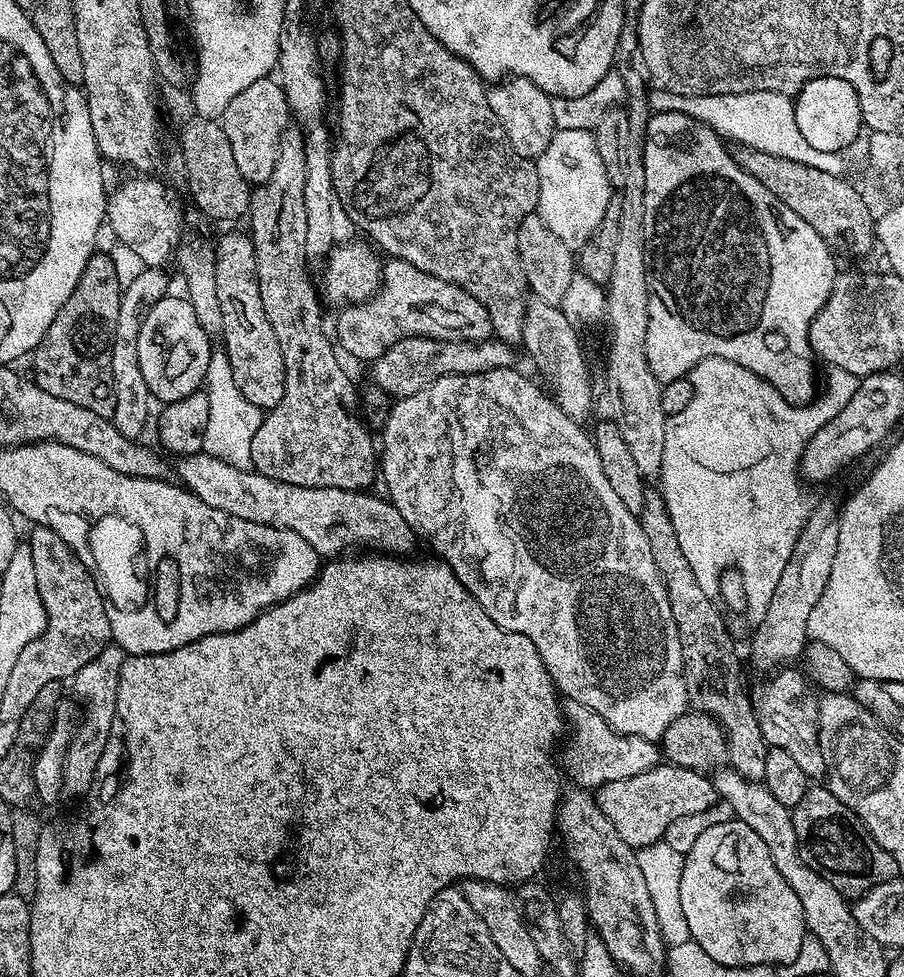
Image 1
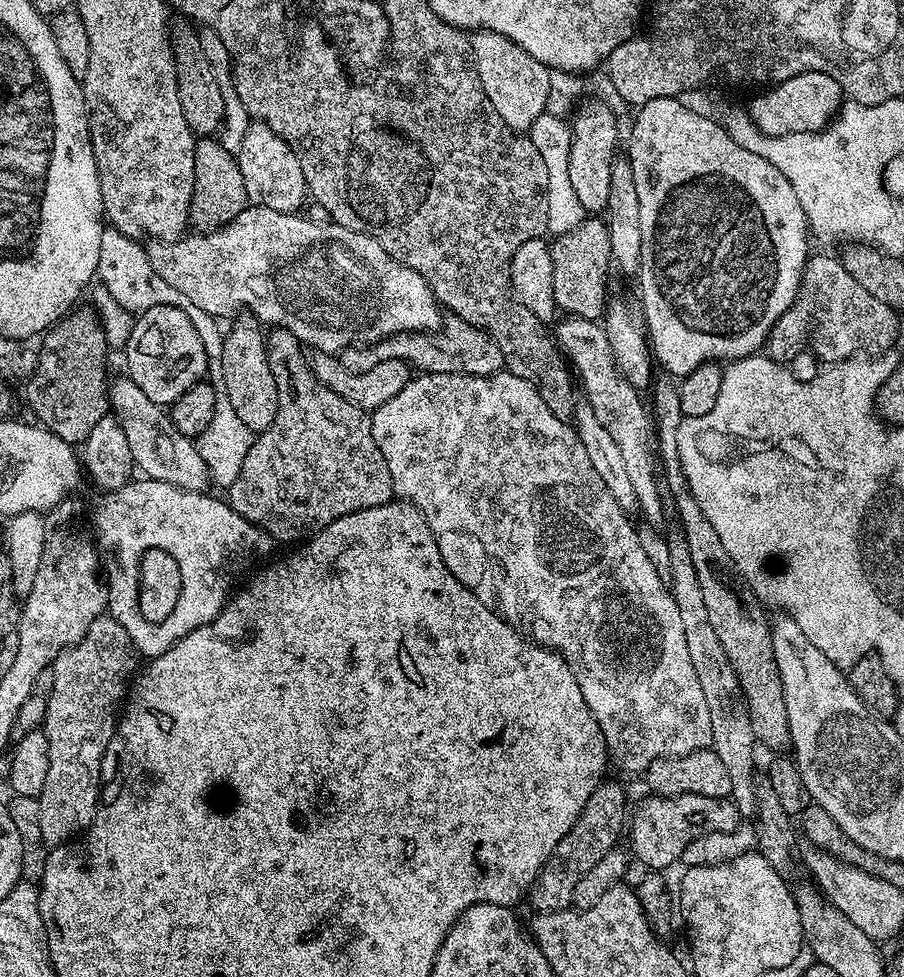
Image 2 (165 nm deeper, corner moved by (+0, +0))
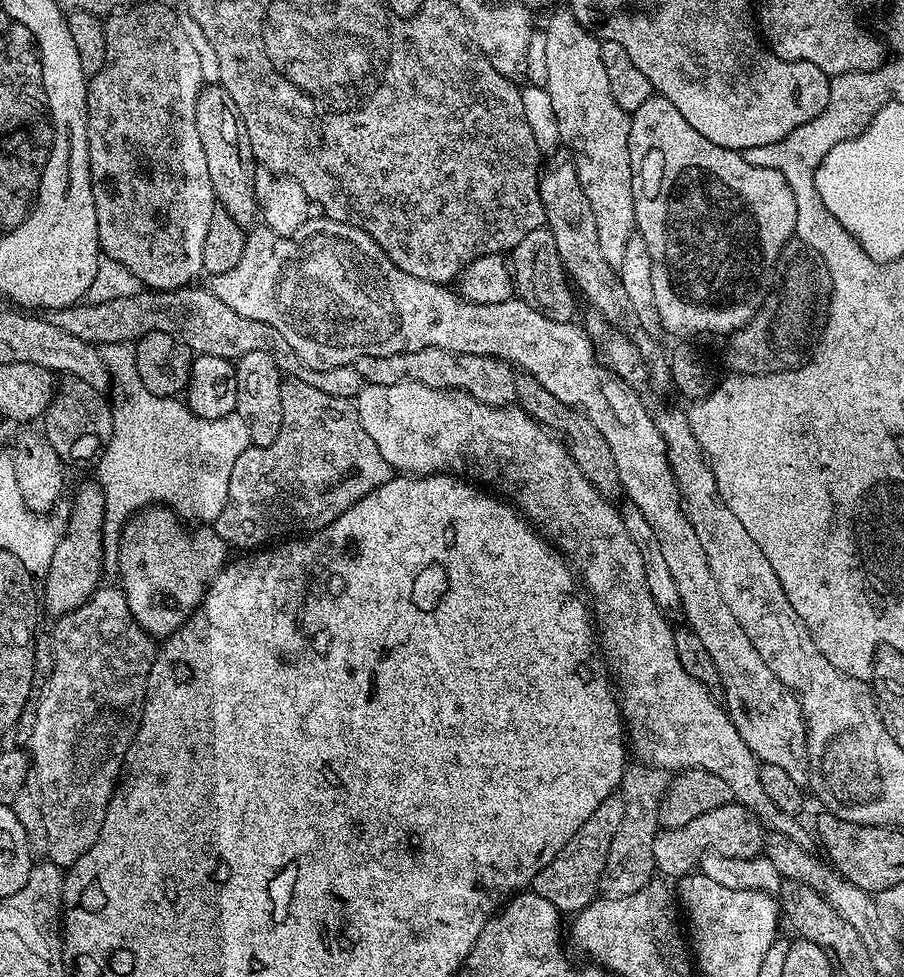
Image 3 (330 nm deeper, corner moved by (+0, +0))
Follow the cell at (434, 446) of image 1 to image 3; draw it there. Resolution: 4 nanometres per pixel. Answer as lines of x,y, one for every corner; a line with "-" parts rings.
397,378
393,384
364,384
354,398
362,430
374,438
374,446
382,450
382,458
390,462
393,470
414,476
459,474
488,490
495,490
507,498
530,521
533,528
559,550
576,573
583,591
592,595
594,627
602,655
618,685
620,711
626,725
626,740
636,751
635,759
654,768
687,770
701,768
718,774
730,786
733,801
750,810
772,832
780,832
792,840
803,841
804,828
796,816
786,814
774,806
762,787
760,761
750,746
742,742
742,734
734,730
734,722
727,711
712,697
713,693
698,678
690,678
686,666
678,658
674,646
674,628
668,625
665,613
656,605
646,586
646,570
638,546
626,534
615,503
600,493
578,470
567,448
547,428
543,428
519,406
495,408
446,388
431,388
426,382

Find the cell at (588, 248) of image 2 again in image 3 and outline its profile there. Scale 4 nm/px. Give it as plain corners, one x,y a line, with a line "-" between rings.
547,226
530,230
530,234
526,234
526,238
522,238
522,242
518,242
518,246
512,248
510,269
517,295
532,309
545,314
552,321
566,323
573,319
578,296
560,261
558,246
554,246
554,234

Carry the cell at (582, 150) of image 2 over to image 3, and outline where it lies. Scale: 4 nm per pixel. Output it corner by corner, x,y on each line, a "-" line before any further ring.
567,7
560,9
546,22
546,69
547,77
544,87
550,94
550,103
554,106
554,118
558,118
558,130
561,141
572,153
571,159
576,166
578,182
582,182
582,190
586,190
586,199
590,202
590,210
594,210
594,223
598,225
598,246
602,250
602,258
610,262
610,266
619,269
626,251
626,242
636,232
636,215
634,214
634,186
632,185
632,167
630,166
630,122
631,115
614,102
614,94
610,90
610,78
606,78
606,68
602,66
599,39
591,36
589,29
579,24
575,14

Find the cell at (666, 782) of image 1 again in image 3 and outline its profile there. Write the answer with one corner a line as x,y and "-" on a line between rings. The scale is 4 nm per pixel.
735,802
718,806
710,814
701,814
678,830
665,828
654,838
654,862
661,877
679,878
697,871
700,860
707,852
721,852
726,858
750,858
761,855
766,837
765,825
741,804

